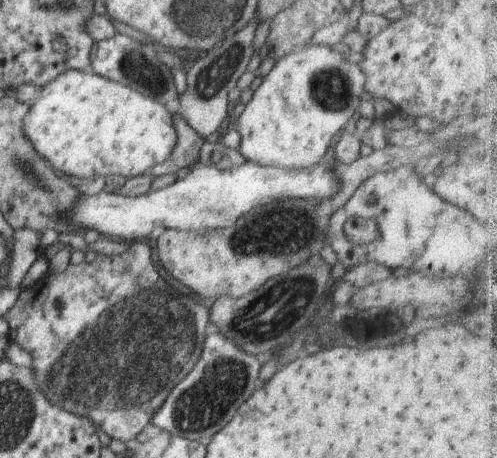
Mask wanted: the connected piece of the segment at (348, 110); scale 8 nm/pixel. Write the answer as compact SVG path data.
M307 43L276 62L248 98L243 112L233 121L241 136L239 151L246 161L273 167L311 167L318 164L351 118L357 117L360 95L365 92L367 76L358 64L350 63L325 44Z

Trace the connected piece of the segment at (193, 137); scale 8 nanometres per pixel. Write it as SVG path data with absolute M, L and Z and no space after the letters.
M173 116L173 125L177 134L177 141L164 162L156 164L150 170L155 178L166 174L181 174L194 168L199 162L199 150L205 143L205 138L198 134L184 117Z

